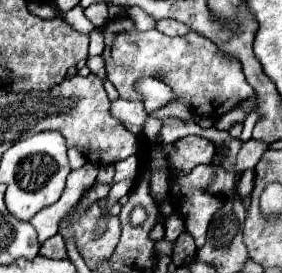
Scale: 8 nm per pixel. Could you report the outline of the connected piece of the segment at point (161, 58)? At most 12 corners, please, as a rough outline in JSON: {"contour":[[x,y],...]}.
{"contour":[[103,26],[123,98],[163,74],[177,100],[219,118],[253,96],[239,60],[197,32]]}

